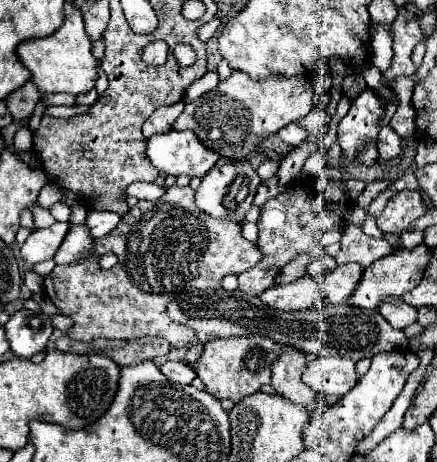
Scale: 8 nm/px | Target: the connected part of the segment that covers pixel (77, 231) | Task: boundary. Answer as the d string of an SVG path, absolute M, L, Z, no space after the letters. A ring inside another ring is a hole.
M71 226L69 234L65 236L63 244L59 246L55 254L57 264L73 264L75 260L81 260L91 254L93 240L89 238L89 232L85 226Z

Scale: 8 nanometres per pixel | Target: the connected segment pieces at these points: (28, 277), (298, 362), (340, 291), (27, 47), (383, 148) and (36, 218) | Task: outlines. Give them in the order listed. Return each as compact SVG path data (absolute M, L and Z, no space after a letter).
M29 270L29 272L25 274L23 282L25 282L25 286L27 286L31 292L41 292L41 290L43 290L43 276L39 276L39 274L33 272L33 270Z
M281 346L281 354L271 364L271 370L273 370L271 386L277 394L287 396L289 400L307 408L309 412L315 412L319 408L317 394L301 380L305 366L307 366L305 352L293 346Z
M345 264L345 266L337 266L335 270L323 274L323 276L315 276L315 280L319 282L321 290L323 290L323 300L329 304L343 304L347 300L347 296L351 296L351 292L355 290L357 280L361 280L363 274L363 266L359 264Z
M65 4L65 22L57 32L53 32L47 38L21 42L17 46L17 58L31 72L31 80L41 94L67 92L79 96L93 90L97 80L97 70L95 70L97 60L91 54L91 40L85 36L85 24L81 12L73 4Z
M383 126L377 138L377 150L379 160L391 160L401 154L401 138L389 126Z
M35 204L31 212L33 212L33 224L35 224L35 228L47 228L47 226L51 226L55 222L55 218L51 216L51 212L47 208L43 208L41 204Z

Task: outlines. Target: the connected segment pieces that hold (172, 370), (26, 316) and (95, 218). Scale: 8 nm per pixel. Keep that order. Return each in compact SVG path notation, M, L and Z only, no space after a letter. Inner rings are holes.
M165 362L161 366L161 372L171 380L171 382L179 382L179 384L191 384L195 378L195 372L191 366L183 364L183 362Z
M19 310L5 324L5 332L11 350L21 358L31 358L33 354L45 352L53 334L53 322L51 316L43 312L37 314L31 310Z
M89 210L85 226L89 228L91 238L101 238L107 232L111 232L119 224L119 220L121 220L121 216L115 214L115 212L95 212L95 210Z

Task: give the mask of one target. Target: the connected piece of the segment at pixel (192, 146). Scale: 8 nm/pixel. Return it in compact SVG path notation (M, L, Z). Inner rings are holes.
M169 130L165 134L153 136L147 142L147 158L159 172L171 176L187 174L201 178L207 170L215 166L221 156L203 146L195 132Z

